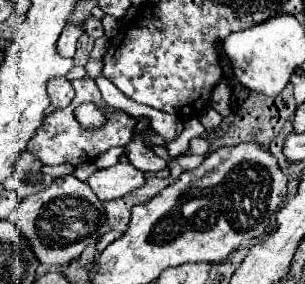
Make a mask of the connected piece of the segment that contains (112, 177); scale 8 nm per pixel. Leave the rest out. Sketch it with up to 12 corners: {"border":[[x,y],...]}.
{"border":[[133,164],[97,170],[87,184],[99,200],[117,200],[145,184]]}

